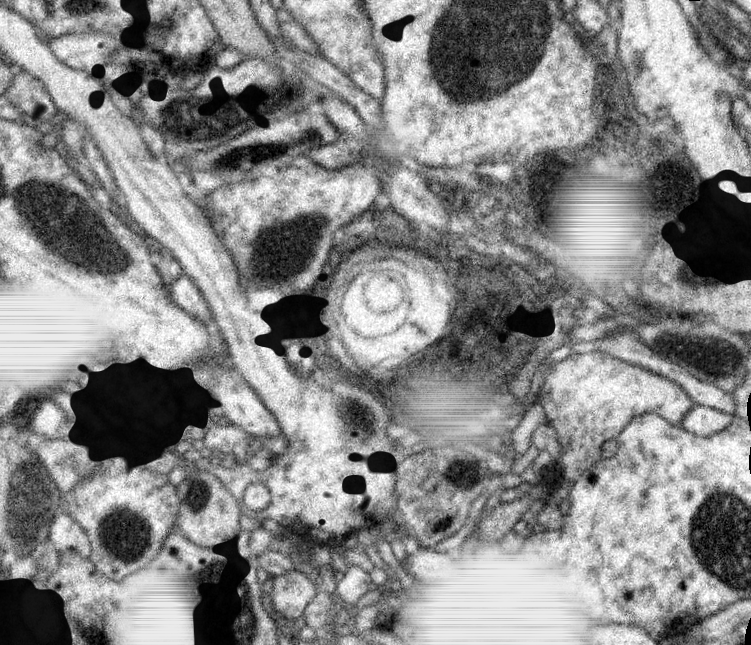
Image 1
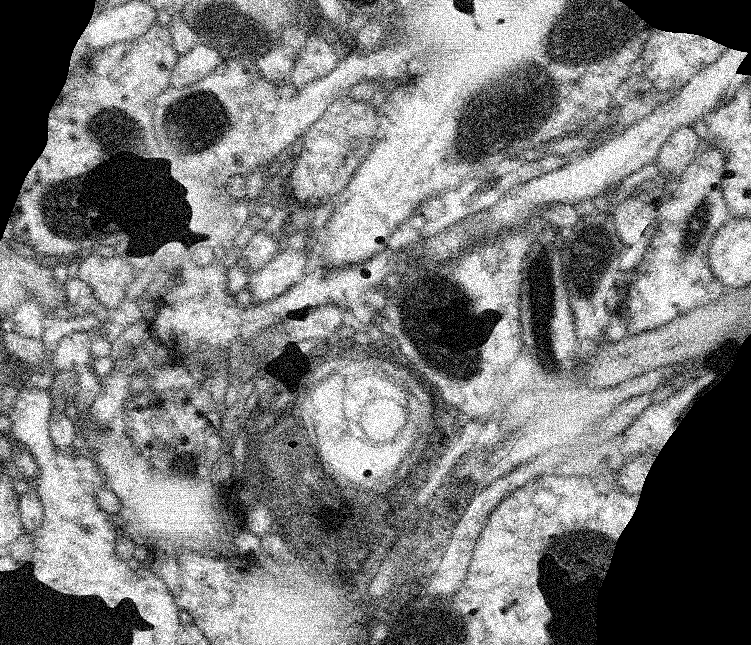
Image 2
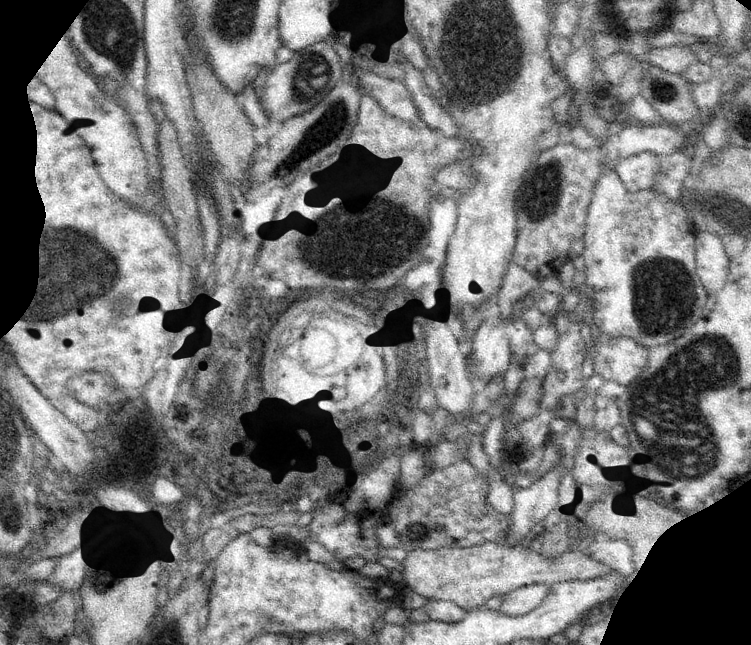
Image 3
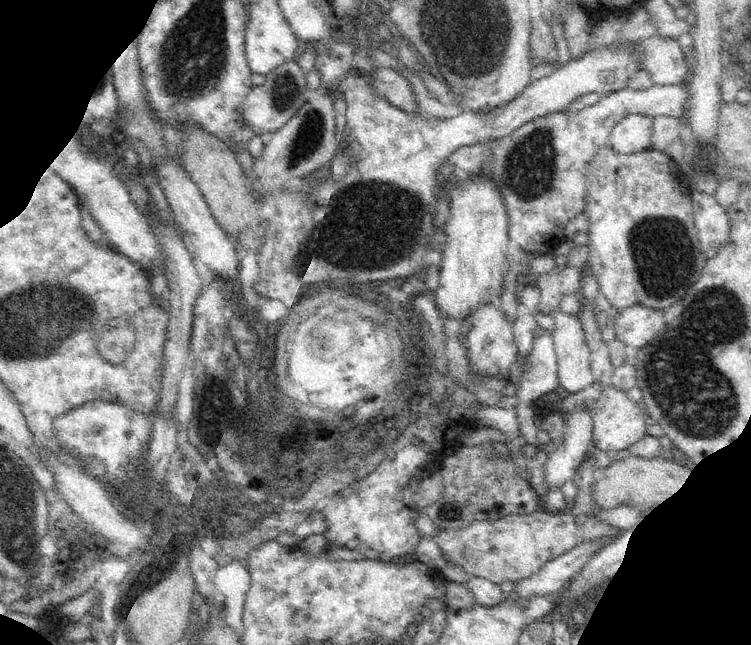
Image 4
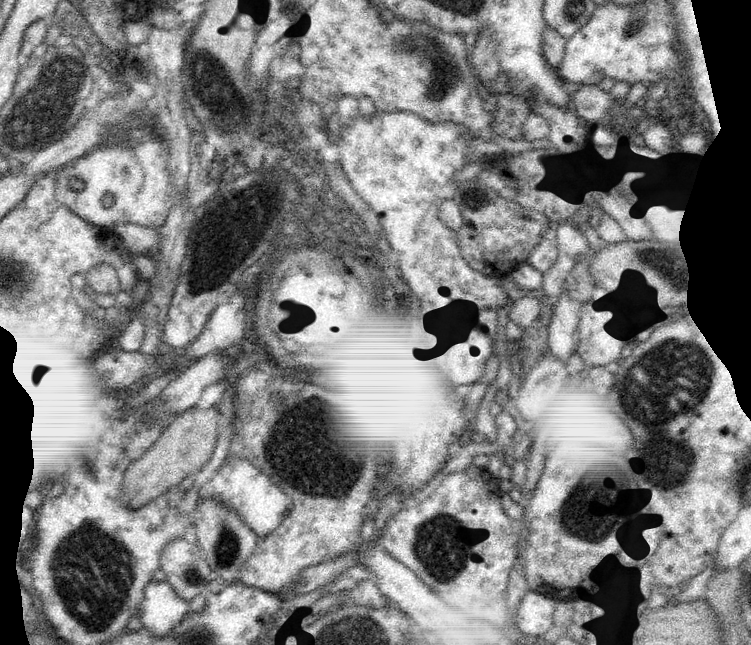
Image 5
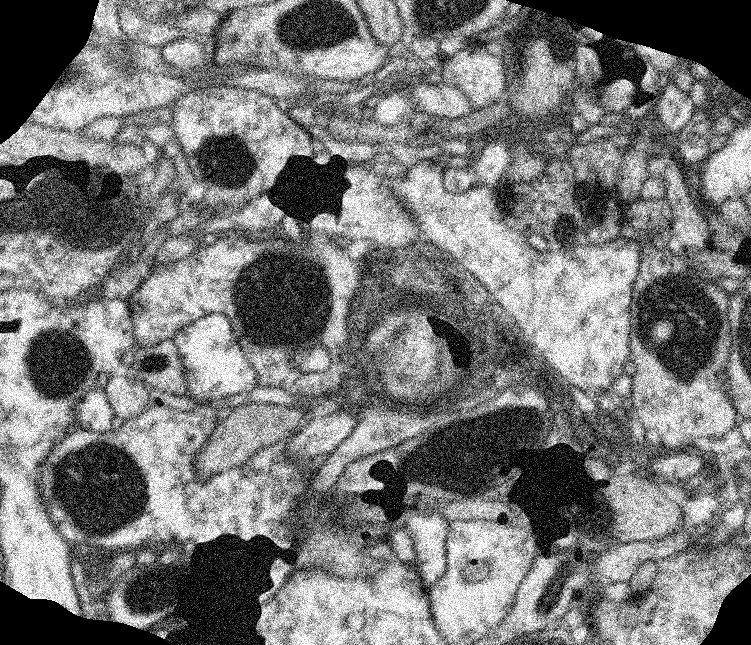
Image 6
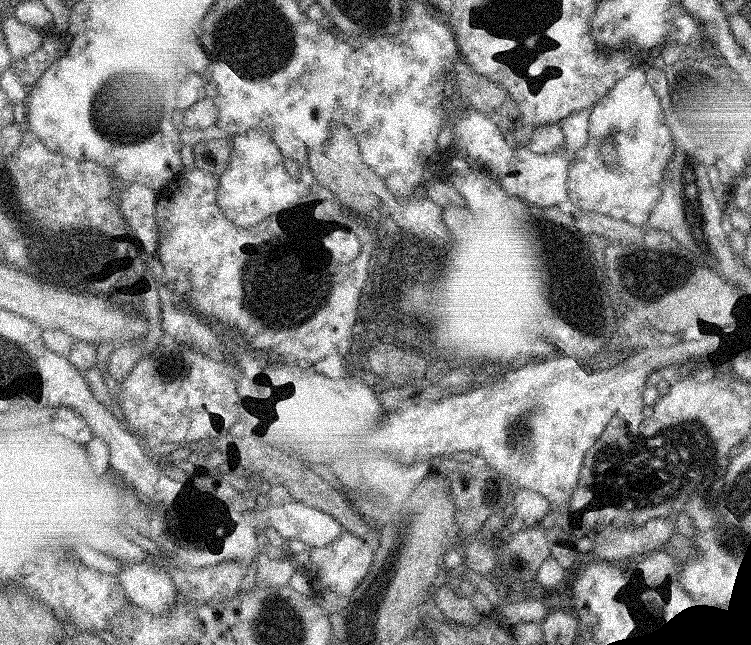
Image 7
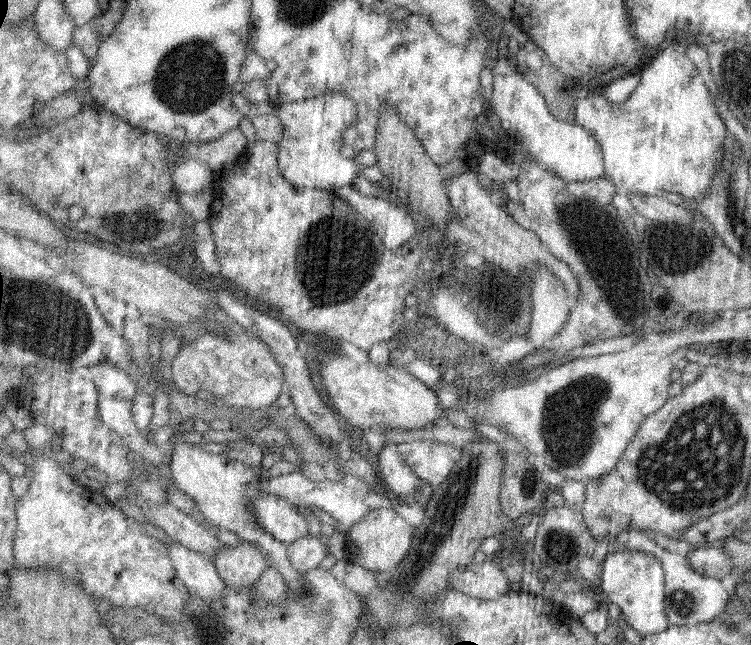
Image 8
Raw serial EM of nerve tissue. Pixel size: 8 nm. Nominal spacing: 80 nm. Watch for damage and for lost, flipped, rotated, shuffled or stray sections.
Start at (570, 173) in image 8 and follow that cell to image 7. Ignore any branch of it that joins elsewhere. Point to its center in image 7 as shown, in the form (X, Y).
(541, 180)

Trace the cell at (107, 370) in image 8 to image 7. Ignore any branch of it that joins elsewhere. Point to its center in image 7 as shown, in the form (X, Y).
(65, 423)

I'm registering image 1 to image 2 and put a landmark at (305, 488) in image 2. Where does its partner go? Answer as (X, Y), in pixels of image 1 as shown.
(465, 356)

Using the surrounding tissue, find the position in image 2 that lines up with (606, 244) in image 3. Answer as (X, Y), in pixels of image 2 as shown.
(273, 133)

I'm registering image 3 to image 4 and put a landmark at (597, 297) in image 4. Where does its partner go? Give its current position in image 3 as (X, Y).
(593, 331)

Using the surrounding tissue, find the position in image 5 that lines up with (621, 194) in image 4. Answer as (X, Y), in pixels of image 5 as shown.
(540, 549)

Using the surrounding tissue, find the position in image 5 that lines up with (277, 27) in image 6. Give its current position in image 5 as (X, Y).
(584, 536)

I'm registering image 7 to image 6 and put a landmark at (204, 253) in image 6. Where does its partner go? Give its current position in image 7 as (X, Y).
(197, 277)

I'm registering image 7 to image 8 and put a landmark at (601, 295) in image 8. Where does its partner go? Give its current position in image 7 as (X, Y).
(568, 323)

